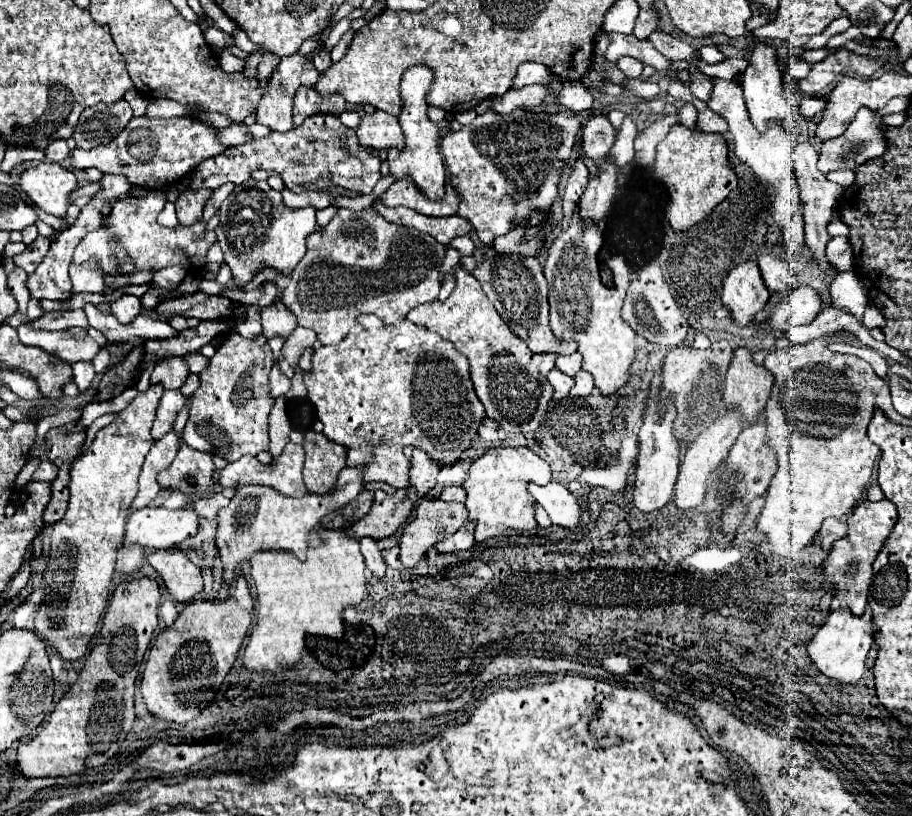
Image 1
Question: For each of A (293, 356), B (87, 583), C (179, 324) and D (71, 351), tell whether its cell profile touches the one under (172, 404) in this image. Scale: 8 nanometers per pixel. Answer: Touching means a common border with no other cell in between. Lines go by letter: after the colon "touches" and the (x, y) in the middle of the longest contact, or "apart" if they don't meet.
A: apart
B: touches (155, 417)
C: apart
D: apart

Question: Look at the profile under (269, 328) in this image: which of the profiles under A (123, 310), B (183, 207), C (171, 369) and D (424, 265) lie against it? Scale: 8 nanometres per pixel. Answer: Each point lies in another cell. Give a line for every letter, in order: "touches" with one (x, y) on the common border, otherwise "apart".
A: apart
B: apart
C: apart
D: touches (290, 312)

